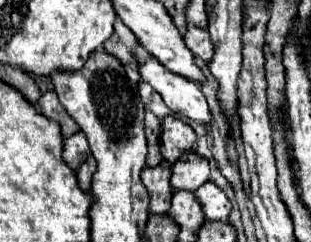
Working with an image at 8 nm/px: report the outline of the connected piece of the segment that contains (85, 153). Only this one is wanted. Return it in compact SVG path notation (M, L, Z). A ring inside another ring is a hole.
M81 131L63 141L63 161L65 161L71 169L77 169L89 155L91 155L91 151L89 151L87 139L83 137Z

